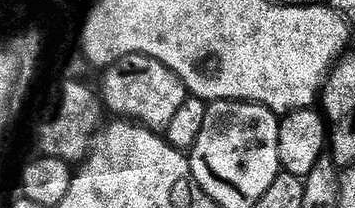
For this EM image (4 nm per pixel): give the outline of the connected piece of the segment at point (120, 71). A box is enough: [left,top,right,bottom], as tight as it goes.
[102,56,189,133]

